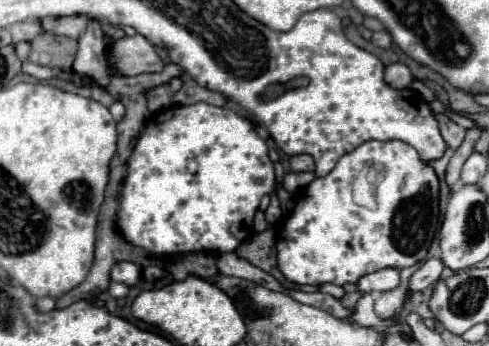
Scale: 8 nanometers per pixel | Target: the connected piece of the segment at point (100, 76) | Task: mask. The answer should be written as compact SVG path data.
M96 20L88 22L88 30L78 40L78 54L74 60L74 72L90 78L100 88L106 86L106 74L110 74L110 66L106 66L104 58L106 48L106 36L100 30L100 24Z

